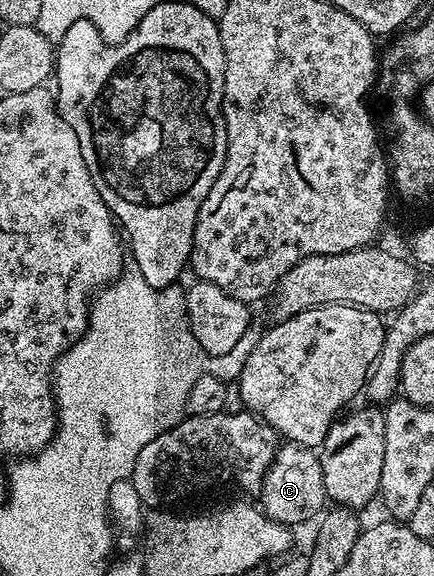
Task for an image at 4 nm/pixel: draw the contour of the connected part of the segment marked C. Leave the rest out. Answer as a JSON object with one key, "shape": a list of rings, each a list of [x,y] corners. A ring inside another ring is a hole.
{"shape":[[[282,442],[274,450],[272,460],[265,468],[259,498],[260,511],[276,523],[294,525],[305,523],[308,519],[316,520],[326,506],[324,503],[327,503],[320,454],[301,443]]]}

